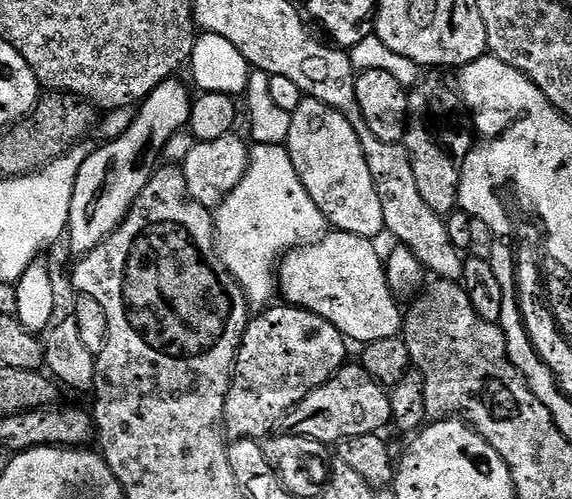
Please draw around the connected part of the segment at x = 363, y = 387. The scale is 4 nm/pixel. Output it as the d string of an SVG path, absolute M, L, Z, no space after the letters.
M348 362L343 368L339 368L325 384L318 386L310 394L306 394L306 398L302 402L298 402L290 411L285 412L278 428L281 433L289 436L310 434L311 439L320 446L325 446L324 444L336 446L342 440L349 440L351 436L371 432L379 433L384 430L380 428L389 427L391 419L392 402L384 385L379 384L359 363Z

